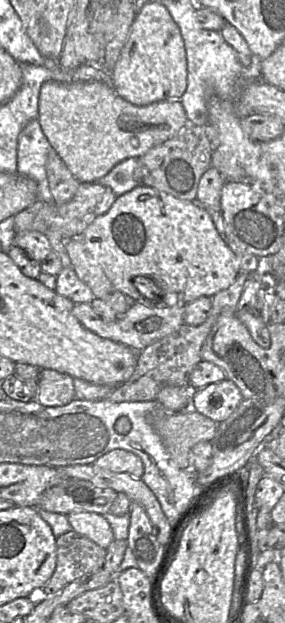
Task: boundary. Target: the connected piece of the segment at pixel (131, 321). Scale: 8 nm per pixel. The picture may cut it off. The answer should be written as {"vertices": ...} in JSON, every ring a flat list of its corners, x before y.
{"vertices":[[135,302,121,317,113,322,104,321,91,308,89,303,74,304,72,313,89,331,102,338,128,346,137,352,140,352,154,342,173,334,184,324,184,307,178,307,177,305,166,307,149,305,148,308]]}

